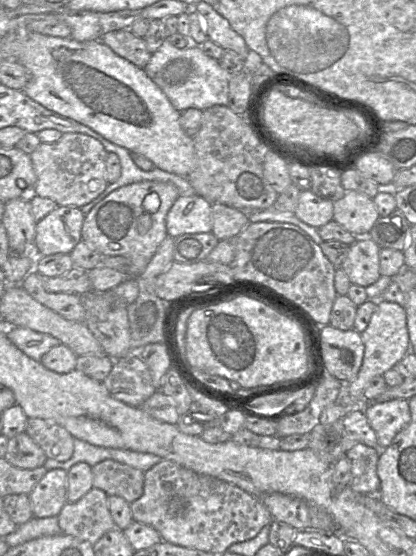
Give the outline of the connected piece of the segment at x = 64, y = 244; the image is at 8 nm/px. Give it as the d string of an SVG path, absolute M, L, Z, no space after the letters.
M58 206L36 222L35 257L70 254L82 240L85 215L75 206Z

